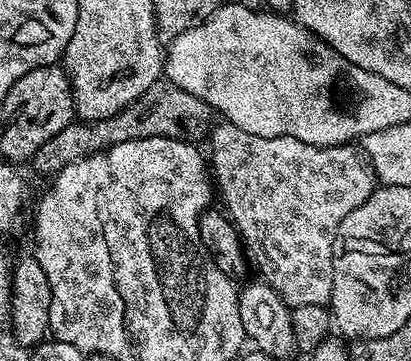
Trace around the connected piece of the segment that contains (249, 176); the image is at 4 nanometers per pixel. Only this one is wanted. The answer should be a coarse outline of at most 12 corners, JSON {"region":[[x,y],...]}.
{"region":[[226,120],[211,178],[260,277],[328,307],[339,224],[374,192],[349,144]]}

